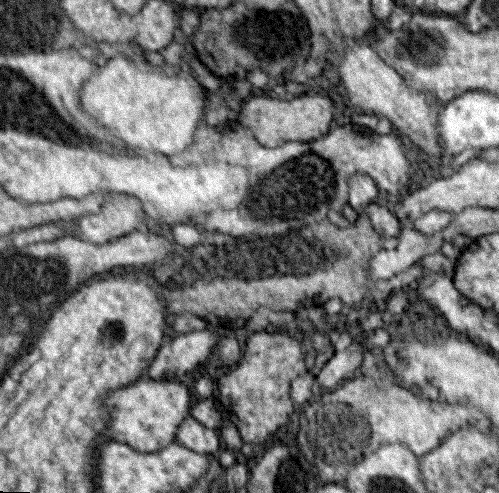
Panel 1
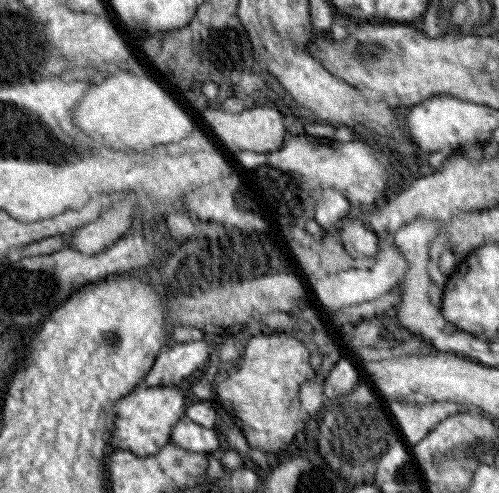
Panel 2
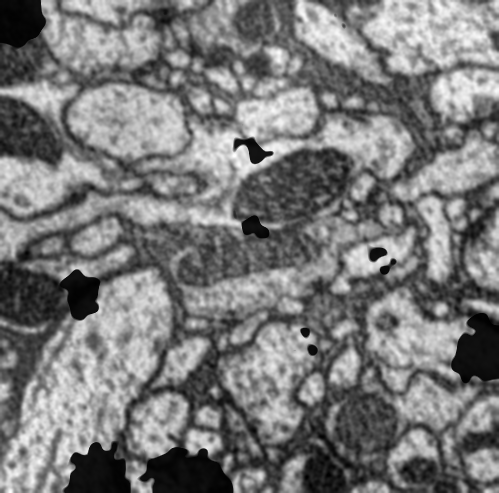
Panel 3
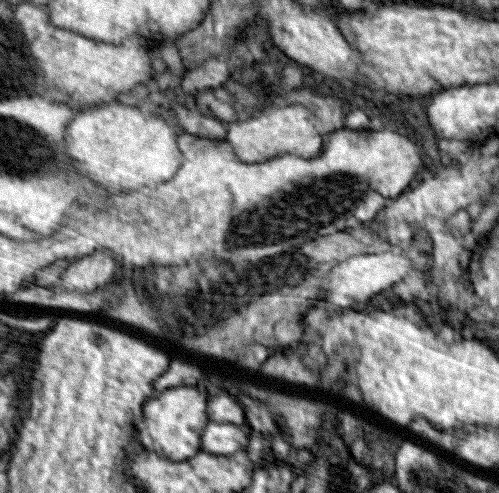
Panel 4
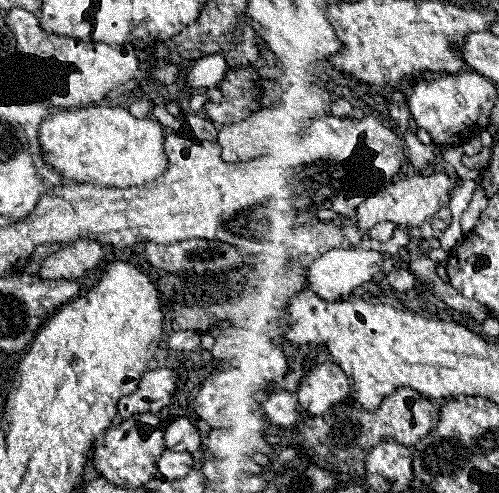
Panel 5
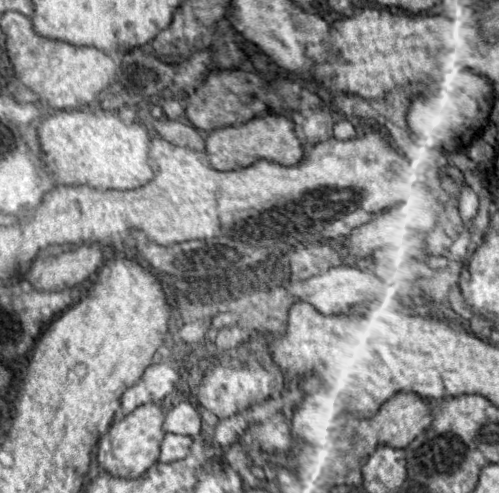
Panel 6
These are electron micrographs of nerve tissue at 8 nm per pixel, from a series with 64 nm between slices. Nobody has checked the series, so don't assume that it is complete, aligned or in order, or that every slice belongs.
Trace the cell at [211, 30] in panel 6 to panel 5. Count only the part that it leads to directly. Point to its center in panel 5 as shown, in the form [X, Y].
[223, 29]

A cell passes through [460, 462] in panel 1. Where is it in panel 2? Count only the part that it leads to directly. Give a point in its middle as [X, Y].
[463, 441]

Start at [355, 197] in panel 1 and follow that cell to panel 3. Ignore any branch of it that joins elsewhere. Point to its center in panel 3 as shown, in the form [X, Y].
[363, 186]

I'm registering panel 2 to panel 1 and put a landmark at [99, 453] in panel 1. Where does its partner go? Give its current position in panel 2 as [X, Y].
[109, 464]

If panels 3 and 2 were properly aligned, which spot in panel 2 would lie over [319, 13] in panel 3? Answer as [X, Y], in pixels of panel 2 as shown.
[284, 44]

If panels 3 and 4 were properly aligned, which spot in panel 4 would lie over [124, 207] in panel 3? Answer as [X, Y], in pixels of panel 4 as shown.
[119, 240]

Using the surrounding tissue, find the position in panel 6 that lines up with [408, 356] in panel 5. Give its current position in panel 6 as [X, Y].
[412, 360]

